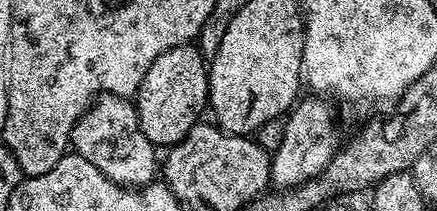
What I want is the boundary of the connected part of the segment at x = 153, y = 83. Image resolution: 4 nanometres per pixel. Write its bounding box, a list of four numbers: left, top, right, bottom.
[135,45,209,148]

